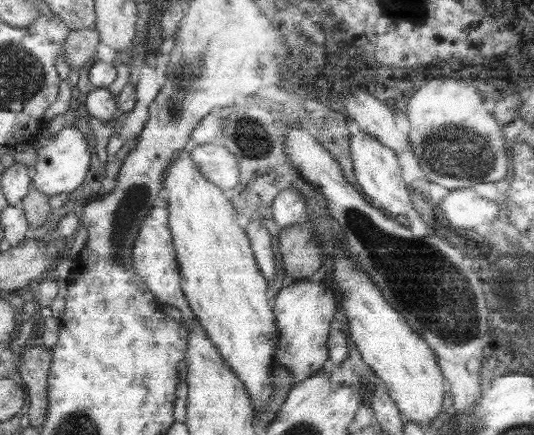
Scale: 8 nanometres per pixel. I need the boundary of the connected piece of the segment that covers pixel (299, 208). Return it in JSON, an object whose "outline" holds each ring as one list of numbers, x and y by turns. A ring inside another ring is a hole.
{"outline":[[294,188,280,192,271,209,274,222,279,230,294,224,302,224,307,220,304,195,300,195]]}

